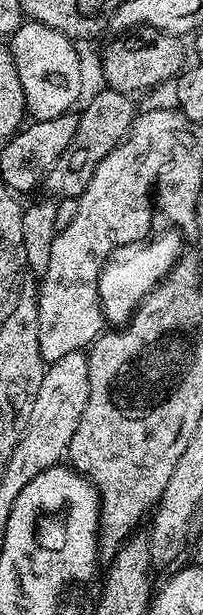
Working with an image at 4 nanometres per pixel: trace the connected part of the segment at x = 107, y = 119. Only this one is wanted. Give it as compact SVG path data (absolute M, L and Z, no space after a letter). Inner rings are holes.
M102 89L99 95L94 95L86 103L86 108L78 115L76 137L60 153L60 157L48 169L44 180L44 191L47 196L61 197L62 199L77 199L88 189L88 181L92 181L92 173L96 173L96 165L116 149L130 132L130 126L136 118L134 103L129 94L124 91Z

